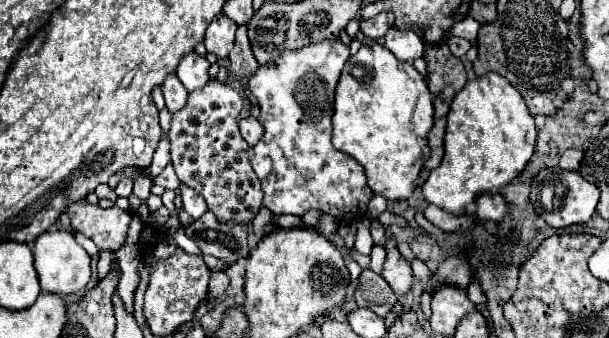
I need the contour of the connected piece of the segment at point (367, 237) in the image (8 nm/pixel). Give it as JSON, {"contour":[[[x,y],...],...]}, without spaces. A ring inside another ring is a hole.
{"contour":[[[369,218],[357,220],[357,238],[355,238],[353,248],[361,254],[369,254],[371,248],[373,248],[373,240],[371,240],[371,234],[369,234],[369,224],[371,224]]]}

